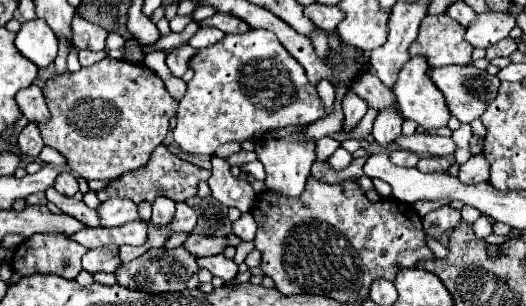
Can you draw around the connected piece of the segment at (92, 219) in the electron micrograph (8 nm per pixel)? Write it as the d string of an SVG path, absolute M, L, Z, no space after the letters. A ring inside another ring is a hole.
M55 188L45 190L45 194L47 194L49 202L53 202L55 206L59 206L65 214L77 218L81 224L85 224L85 226L89 226L89 228L99 228L99 226L101 226L101 224L99 224L99 214L97 214L97 210L87 208L85 202L79 202L79 200L75 200L75 198L69 198L69 196L61 196Z

